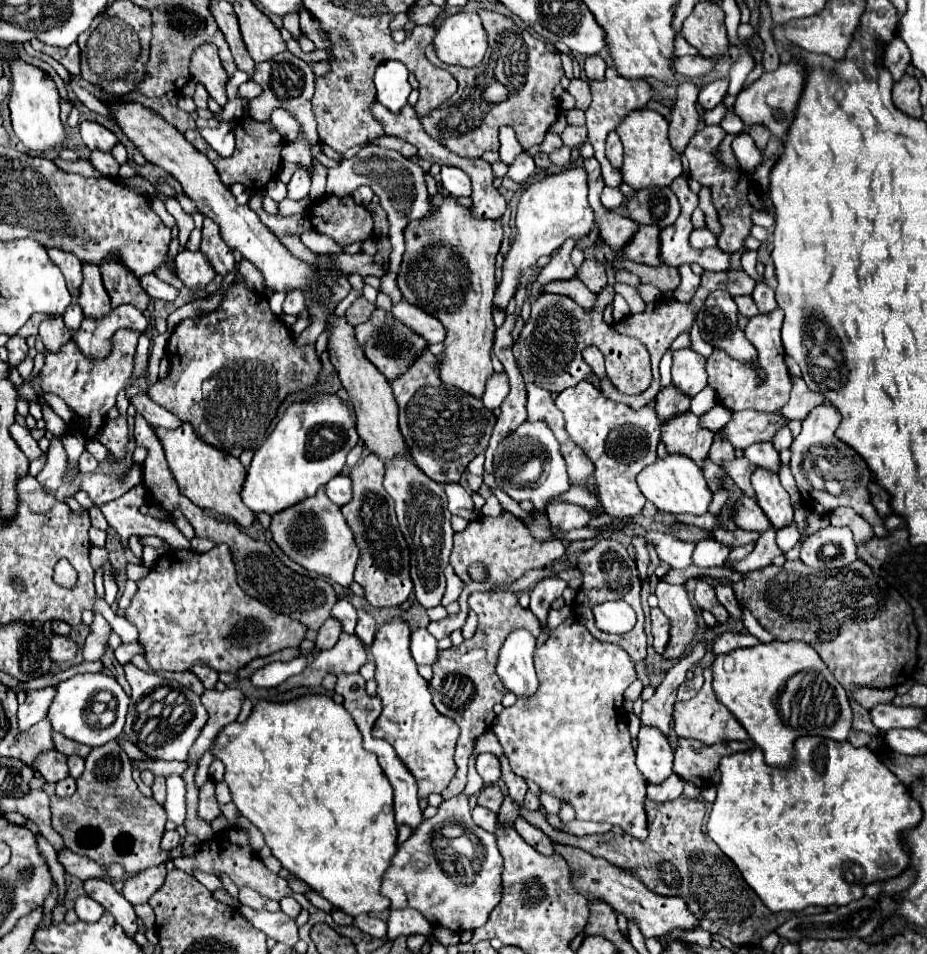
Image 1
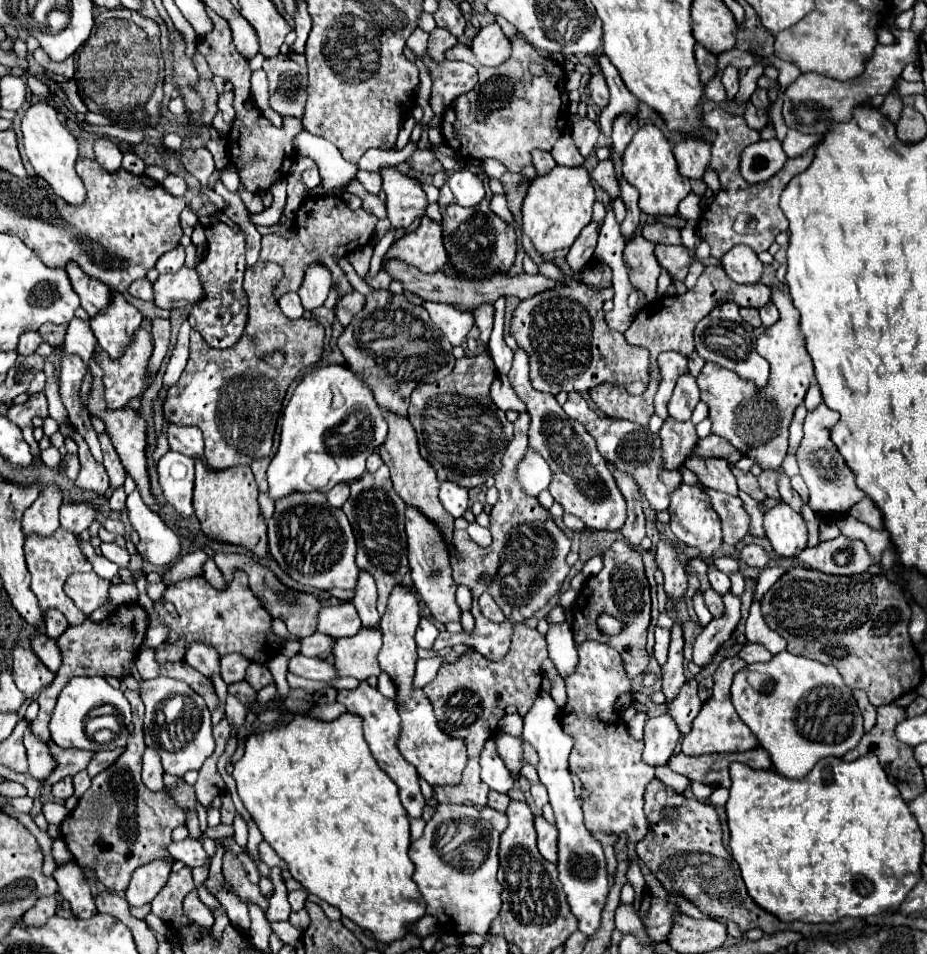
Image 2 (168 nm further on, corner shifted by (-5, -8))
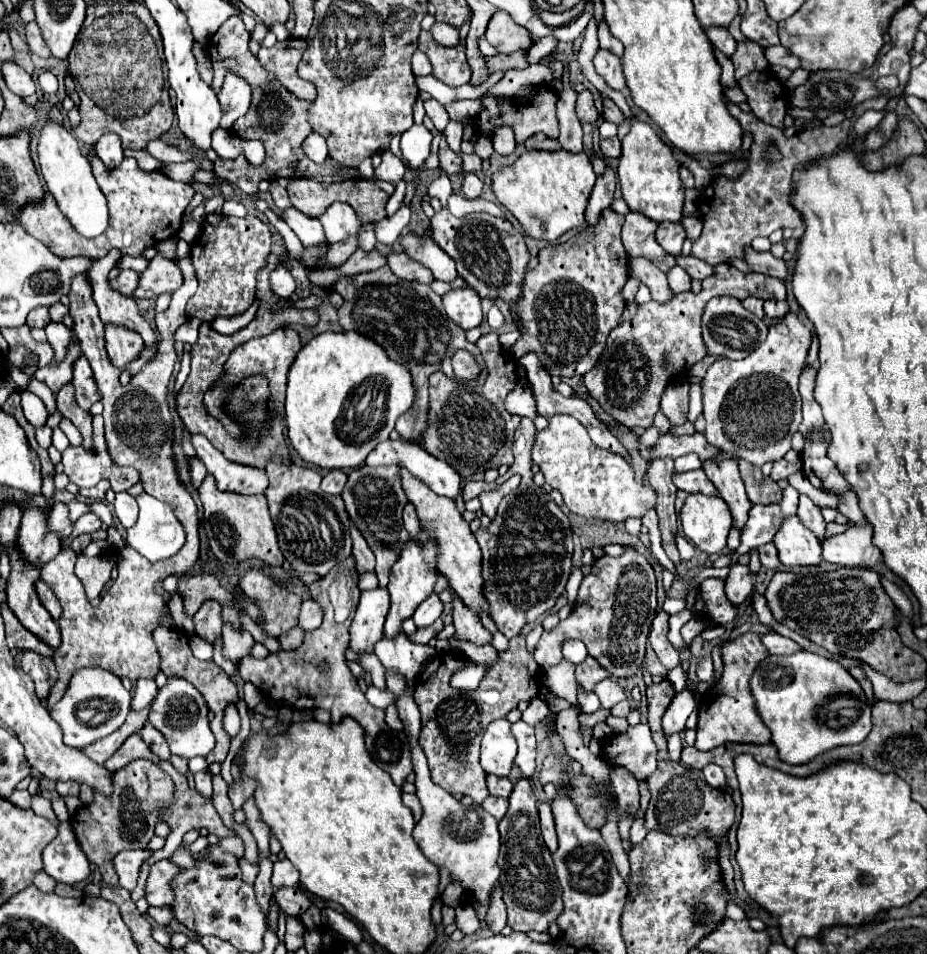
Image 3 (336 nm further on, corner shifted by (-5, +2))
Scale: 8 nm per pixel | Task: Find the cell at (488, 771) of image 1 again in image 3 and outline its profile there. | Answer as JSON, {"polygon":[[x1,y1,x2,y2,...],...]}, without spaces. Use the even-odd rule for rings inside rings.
{"polygon":[[507,719,493,721,481,741,481,765,487,773,507,777,517,755,517,743]]}

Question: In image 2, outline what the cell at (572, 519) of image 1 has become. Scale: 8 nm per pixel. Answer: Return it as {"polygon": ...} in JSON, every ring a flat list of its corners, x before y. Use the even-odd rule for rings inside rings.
{"polygon":[[519,347,513,351,513,365,507,377,531,415,529,445,545,457,545,461,553,471,553,483,549,487,553,499,563,505,565,513,579,517,589,529,597,531,621,529,627,517,625,499,617,489,611,471,607,469,607,463,599,455,593,437,581,427,581,423,565,415,565,411,561,409,561,405,555,401,553,395,545,395,531,387,529,357]]}

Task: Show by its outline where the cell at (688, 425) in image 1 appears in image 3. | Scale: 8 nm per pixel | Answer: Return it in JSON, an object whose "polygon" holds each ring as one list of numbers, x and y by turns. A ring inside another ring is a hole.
{"polygon":[[725,459,719,465,705,461,703,469,707,473,707,479,715,485,717,495,729,505,731,515,733,515,733,525,737,529,743,529,747,523,747,513,751,509,751,503,747,499,743,481,739,477,737,461,735,459]]}

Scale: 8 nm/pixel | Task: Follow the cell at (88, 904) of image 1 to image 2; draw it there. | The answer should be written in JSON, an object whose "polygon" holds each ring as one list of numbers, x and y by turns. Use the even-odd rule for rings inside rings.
{"polygon":[[75,861,57,867,53,877,59,885,59,893,63,895,63,899,69,901,75,917,89,919,89,917,97,915,97,907,95,907,89,883,85,881,81,867]]}

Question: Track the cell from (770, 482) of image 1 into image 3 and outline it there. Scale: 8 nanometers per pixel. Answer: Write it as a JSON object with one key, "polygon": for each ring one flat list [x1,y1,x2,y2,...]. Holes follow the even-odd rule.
{"polygon":[[797,517,785,519,783,527,775,535,775,547,779,549,779,559,787,567,819,565,821,543]]}

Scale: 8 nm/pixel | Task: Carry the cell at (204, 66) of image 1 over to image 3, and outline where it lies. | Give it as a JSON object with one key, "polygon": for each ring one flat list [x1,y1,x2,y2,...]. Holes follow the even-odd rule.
{"polygon":[[227,71,223,89,221,89,221,93,217,97,219,97,219,103,221,103,221,111,223,111,221,127,231,129,233,123,239,117,243,117,247,113,247,109,249,109,251,87,243,77,239,77,233,71]]}

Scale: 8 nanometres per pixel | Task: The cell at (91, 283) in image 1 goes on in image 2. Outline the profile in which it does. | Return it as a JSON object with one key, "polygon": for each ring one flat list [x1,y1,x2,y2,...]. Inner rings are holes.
{"polygon":[[113,291,113,307,89,319,99,347,107,351,111,359,121,355,121,349,131,341,131,335,141,325,141,321,141,311,129,305,117,291]]}

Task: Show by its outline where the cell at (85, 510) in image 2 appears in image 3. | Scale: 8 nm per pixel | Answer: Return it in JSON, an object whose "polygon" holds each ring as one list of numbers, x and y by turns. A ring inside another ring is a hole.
{"polygon":[[55,503,51,517,49,517,49,529,53,529,53,533,57,533,61,539,67,539,73,531,73,525,69,521,69,509,65,503]]}

